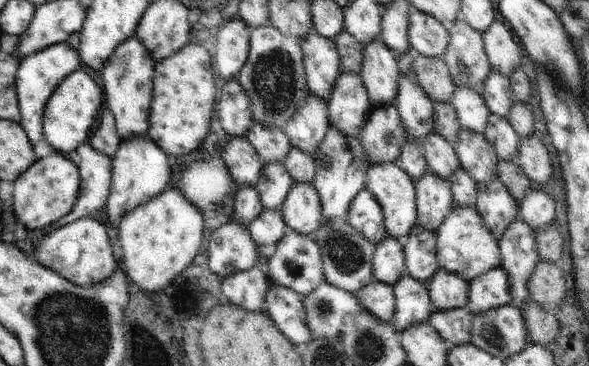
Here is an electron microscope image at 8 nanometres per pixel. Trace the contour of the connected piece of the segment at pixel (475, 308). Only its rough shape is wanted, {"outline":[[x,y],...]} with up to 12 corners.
{"outline":[[496,266],[469,282],[465,308],[482,314],[509,304],[508,274]]}

